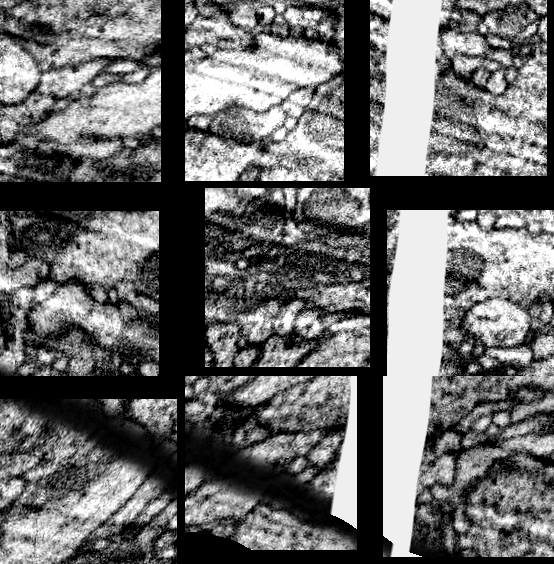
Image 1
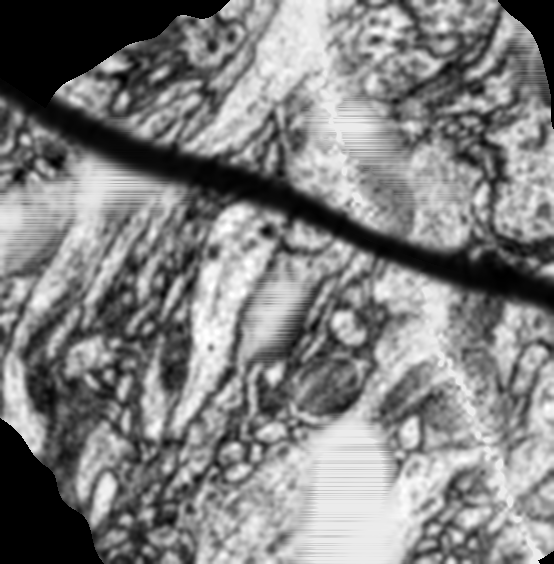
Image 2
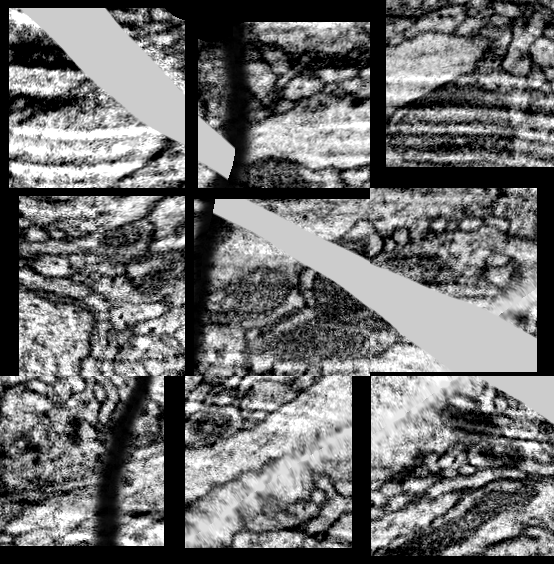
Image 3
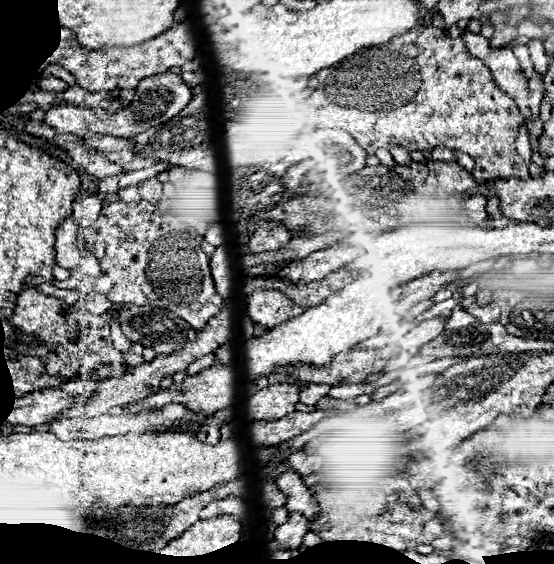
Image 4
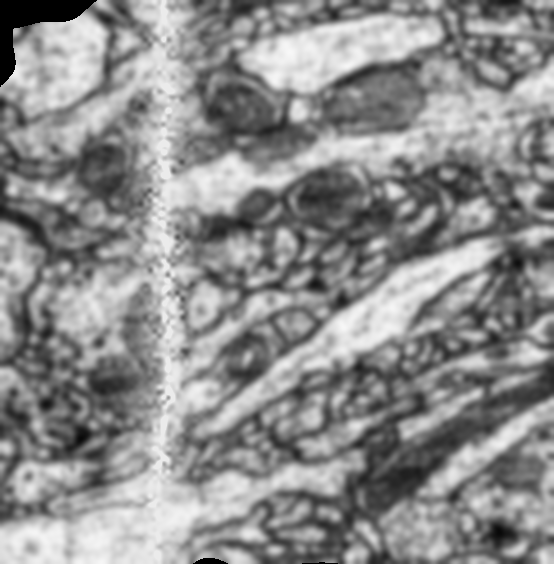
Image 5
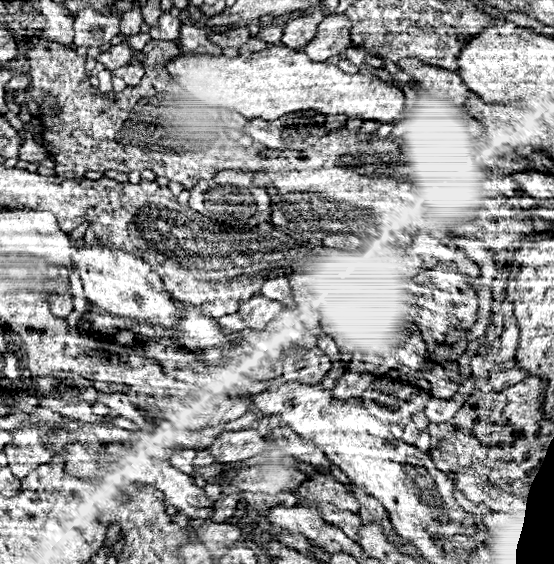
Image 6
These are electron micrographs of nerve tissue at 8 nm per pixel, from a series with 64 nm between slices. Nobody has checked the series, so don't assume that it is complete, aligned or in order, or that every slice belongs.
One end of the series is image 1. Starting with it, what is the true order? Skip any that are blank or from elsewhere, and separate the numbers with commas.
1, 6, 3, 4, 5, 2

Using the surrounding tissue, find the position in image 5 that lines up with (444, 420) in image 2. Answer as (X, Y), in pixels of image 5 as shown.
(262, 106)

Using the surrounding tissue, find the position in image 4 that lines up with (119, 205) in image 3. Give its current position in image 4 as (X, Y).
(123, 68)

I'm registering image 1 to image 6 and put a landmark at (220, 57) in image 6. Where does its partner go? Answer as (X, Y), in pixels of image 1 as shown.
(306, 34)

